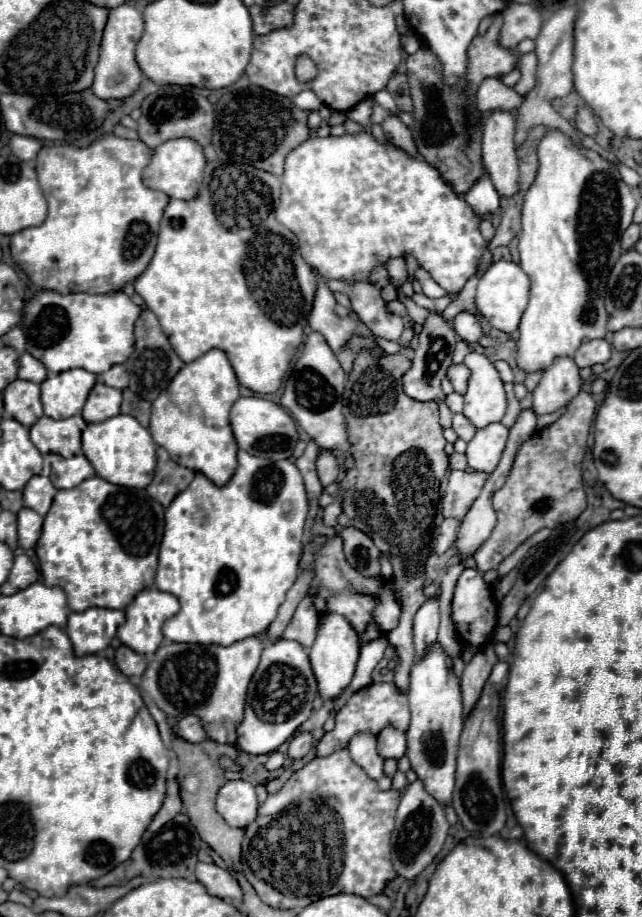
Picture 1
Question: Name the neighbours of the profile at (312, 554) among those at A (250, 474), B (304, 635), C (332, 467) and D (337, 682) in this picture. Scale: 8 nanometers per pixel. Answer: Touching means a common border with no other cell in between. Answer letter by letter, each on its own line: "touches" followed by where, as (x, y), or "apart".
A: touches (301, 555)
B: touches (316, 607)
C: apart
D: touches (348, 622)

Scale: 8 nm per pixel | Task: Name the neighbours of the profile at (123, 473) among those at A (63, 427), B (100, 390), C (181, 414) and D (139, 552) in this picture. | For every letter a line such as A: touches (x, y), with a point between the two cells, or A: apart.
A: touches (81, 440)
B: touches (103, 420)
C: touches (152, 437)
D: touches (118, 484)

